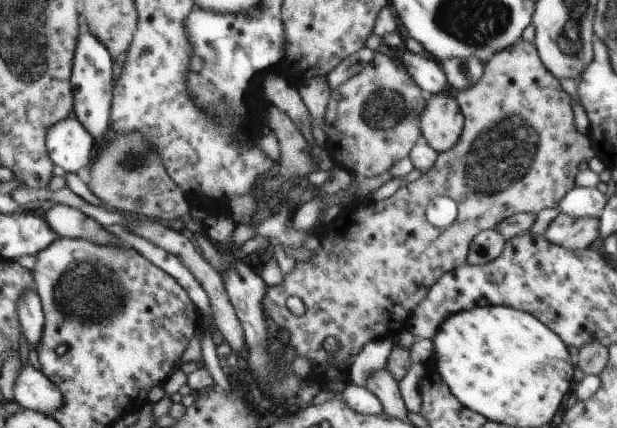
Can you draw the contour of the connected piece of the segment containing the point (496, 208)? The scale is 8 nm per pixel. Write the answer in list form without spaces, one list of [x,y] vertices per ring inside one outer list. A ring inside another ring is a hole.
[[[520,38],[514,46],[504,48],[500,52],[492,54],[490,60],[486,60],[483,63],[482,78],[472,88],[466,88],[466,90],[460,90],[455,93],[458,106],[464,117],[464,126],[461,138],[454,144],[454,148],[450,148],[446,152],[440,152],[436,162],[434,162],[434,166],[428,172],[423,173],[420,178],[408,183],[406,186],[401,186],[388,198],[373,201],[368,207],[358,205],[356,199],[342,206],[340,214],[334,220],[334,227],[324,230],[324,238],[320,242],[320,247],[314,251],[316,256],[313,254],[313,257],[308,260],[296,261],[294,270],[283,275],[283,281],[280,285],[267,286],[266,288],[268,292],[266,292],[264,300],[262,300],[262,310],[264,310],[266,318],[271,318],[277,326],[284,328],[284,330],[290,333],[288,346],[293,347],[296,356],[310,360],[310,372],[308,372],[306,381],[316,381],[321,391],[329,391],[333,382],[349,380],[348,366],[353,363],[353,360],[362,352],[362,348],[366,344],[384,337],[393,339],[397,333],[408,330],[410,319],[412,314],[414,314],[414,310],[416,310],[416,306],[426,298],[430,288],[442,278],[443,273],[452,272],[452,270],[467,263],[470,243],[479,232],[486,229],[496,229],[496,226],[501,224],[502,220],[506,220],[506,218],[510,218],[510,216],[515,214],[526,213],[536,215],[540,210],[544,210],[544,208],[558,207],[558,203],[575,187],[575,178],[579,172],[578,166],[580,162],[584,162],[584,160],[590,161],[591,158],[596,156],[588,135],[583,135],[576,129],[570,96],[564,91],[560,81],[555,76],[552,76],[552,73],[544,66],[536,46],[531,42]],[[439,196],[448,196],[457,204],[456,220],[450,226],[446,226],[446,228],[432,226],[426,218],[426,207],[430,204],[430,201]],[[290,296],[298,296],[302,300],[305,306],[304,315],[296,316],[288,309],[286,300]],[[328,337],[337,338],[340,348],[336,352],[328,353],[323,348],[323,342]]]

